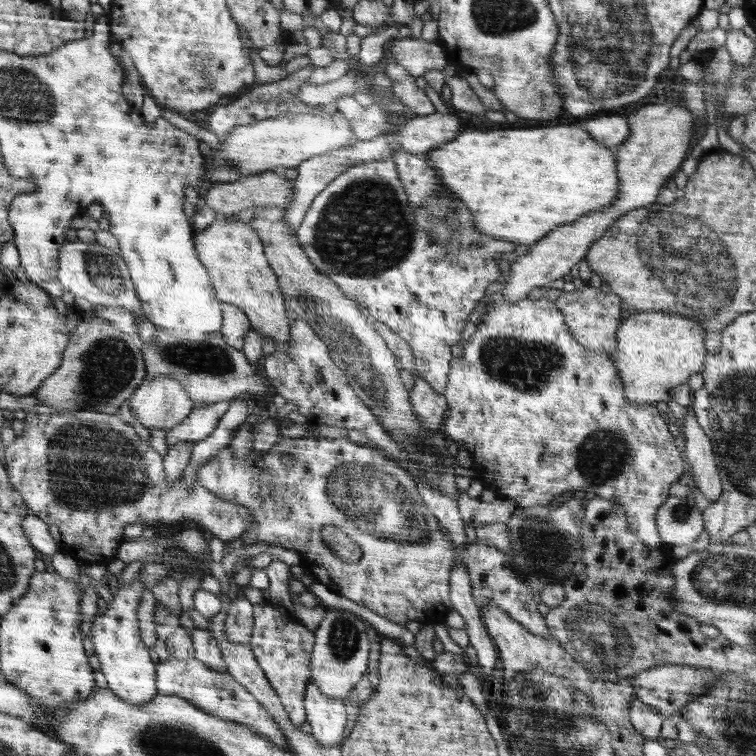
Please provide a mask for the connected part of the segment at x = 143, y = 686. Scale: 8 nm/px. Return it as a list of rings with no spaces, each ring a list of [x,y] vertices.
[[[139,574],[132,584],[119,584],[114,601],[107,606],[106,613],[96,614],[94,624],[88,636],[92,636],[94,651],[100,662],[100,672],[106,678],[108,688],[114,695],[121,696],[126,702],[140,706],[152,701],[158,694],[157,667],[148,656],[148,650],[142,642],[137,608],[142,592],[146,589],[144,577]]]

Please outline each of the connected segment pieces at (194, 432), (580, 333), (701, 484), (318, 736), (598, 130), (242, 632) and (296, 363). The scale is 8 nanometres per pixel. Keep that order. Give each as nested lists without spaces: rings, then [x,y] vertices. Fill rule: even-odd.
[[[227,401],[195,407],[180,425],[168,430],[166,437],[168,448],[179,442],[195,443],[210,436],[219,423],[220,417],[227,411],[227,407]]]
[[[588,284],[584,288],[570,293],[563,291],[556,300],[558,310],[565,316],[570,334],[585,347],[605,355],[609,355],[617,349],[617,332],[621,328],[620,322],[622,322],[620,312],[624,312],[624,310],[620,310],[622,302],[617,294],[612,292],[604,294]]]
[[[688,408],[683,420],[687,461],[691,464],[695,486],[704,498],[715,503],[722,494],[722,479],[715,461],[710,439],[696,415]]]
[[[314,682],[306,694],[306,711],[312,735],[322,746],[334,746],[342,740],[347,722],[346,701],[326,698]]]
[[[605,113],[606,116],[592,118],[584,124],[584,130],[590,133],[590,136],[604,146],[615,148],[622,144],[629,135],[629,126],[627,118],[622,116],[610,116],[614,113]]]
[[[245,596],[240,597],[229,601],[226,611],[226,638],[238,645],[248,643],[253,629],[253,604]]]
[[[298,320],[292,328],[287,346],[283,350],[276,348],[273,354],[264,356],[261,361],[261,370],[268,375],[269,380],[276,384],[274,390],[286,402],[294,402],[297,411],[309,418],[312,425],[334,426],[362,430],[372,445],[390,454],[398,461],[407,463],[408,455],[385,433],[380,421],[371,413],[371,410],[356,396],[348,384],[346,375],[336,366],[329,355],[326,344],[314,332],[314,329],[304,320]]]

